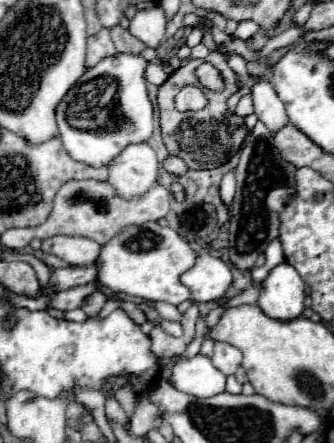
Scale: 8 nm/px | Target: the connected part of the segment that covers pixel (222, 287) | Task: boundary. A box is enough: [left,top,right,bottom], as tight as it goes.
[180,244,232,302]

